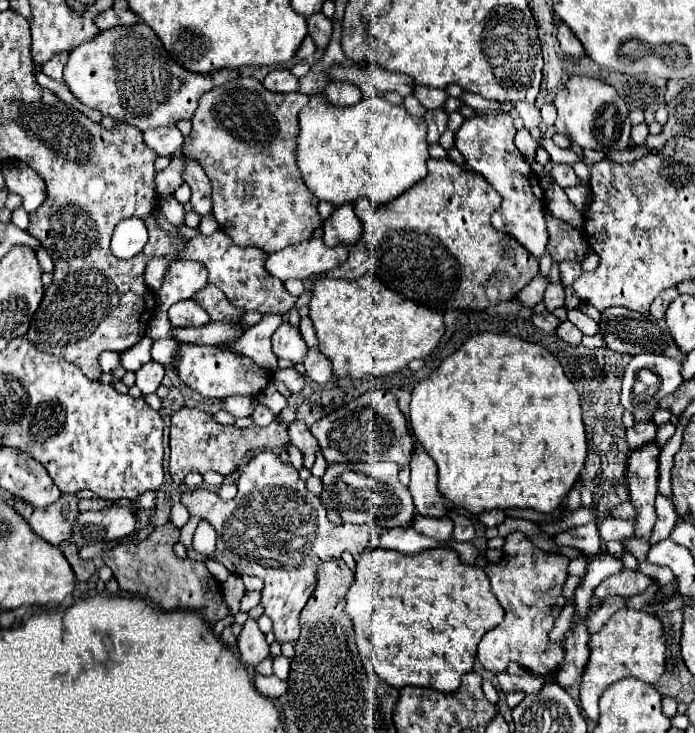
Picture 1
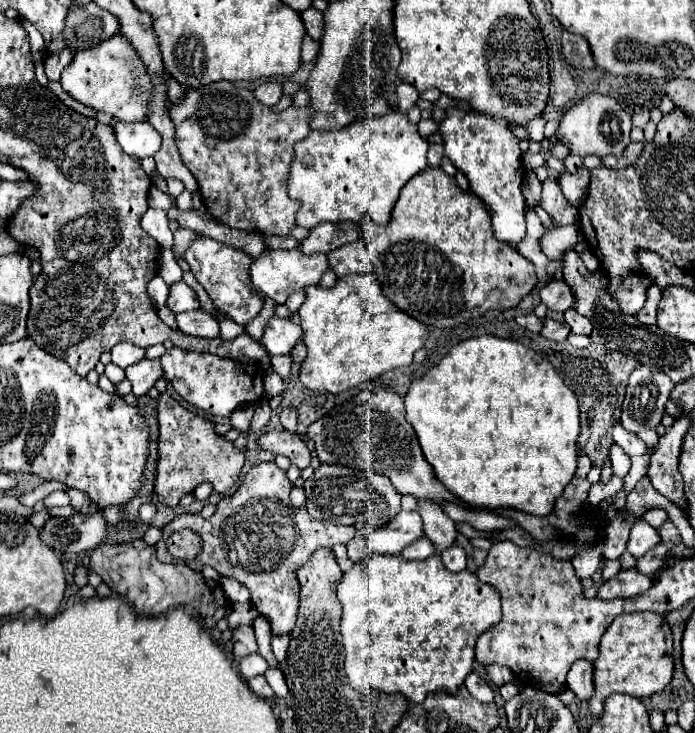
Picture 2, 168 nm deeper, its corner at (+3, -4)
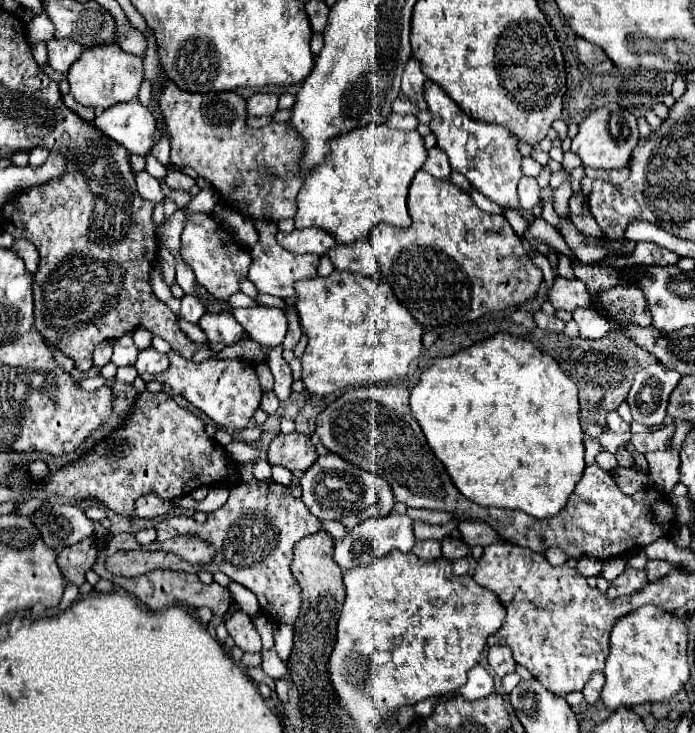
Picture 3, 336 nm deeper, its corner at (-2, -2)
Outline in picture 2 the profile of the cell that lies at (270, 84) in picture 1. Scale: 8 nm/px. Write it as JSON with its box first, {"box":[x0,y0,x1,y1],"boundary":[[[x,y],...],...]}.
{"box":[254,82,282,106],"boundary":[[[264,82],[254,90],[256,100],[260,100],[260,104],[266,106],[274,106],[280,98],[282,98],[282,84],[278,82]]]}

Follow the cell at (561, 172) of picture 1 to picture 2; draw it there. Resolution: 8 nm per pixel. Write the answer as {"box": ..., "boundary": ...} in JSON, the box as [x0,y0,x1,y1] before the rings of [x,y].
{"box":[558,168,590,208],"boundary":[[[584,168],[576,174],[562,174],[558,182],[562,186],[562,194],[566,196],[566,200],[578,208],[586,196],[586,190],[590,184],[590,172]]]}

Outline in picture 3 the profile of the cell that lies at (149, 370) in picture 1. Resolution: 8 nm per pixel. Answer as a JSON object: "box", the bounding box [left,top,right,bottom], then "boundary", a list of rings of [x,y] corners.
{"box":[135,348,169,374],"boundary":[[[147,348],[147,350],[141,350],[139,356],[137,356],[137,362],[135,362],[135,368],[139,374],[159,374],[163,370],[167,370],[169,366],[169,358],[167,354],[161,354],[157,352],[155,348]]]}

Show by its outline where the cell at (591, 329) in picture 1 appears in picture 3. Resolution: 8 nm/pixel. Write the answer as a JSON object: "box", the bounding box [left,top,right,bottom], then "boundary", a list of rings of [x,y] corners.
{"box":[573,308,611,338],"boundary":[[[591,308],[573,310],[573,320],[579,326],[581,338],[601,338],[611,330],[611,324]]]}

